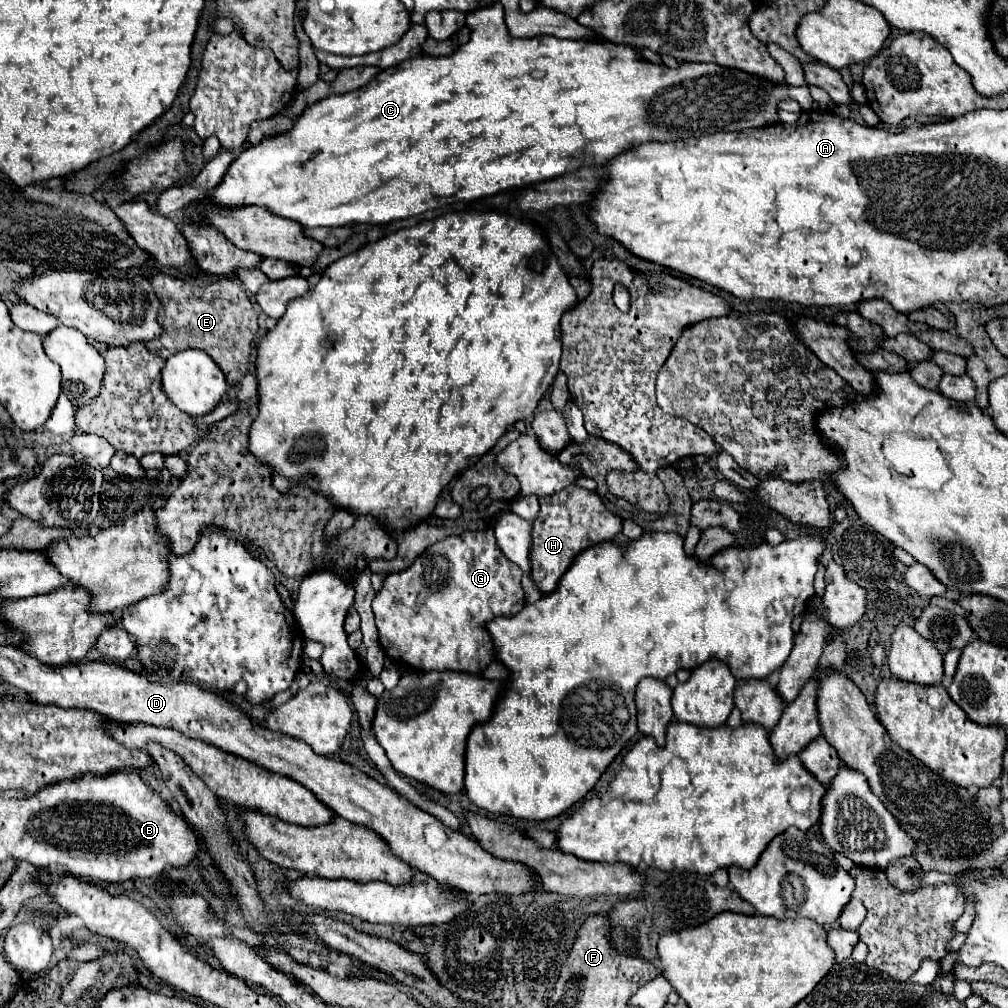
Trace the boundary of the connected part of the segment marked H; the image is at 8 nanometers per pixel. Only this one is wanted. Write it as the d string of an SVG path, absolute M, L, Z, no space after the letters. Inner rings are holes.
M568 486L564 488L564 492L556 492L556 496L544 496L544 500L540 500L538 518L532 522L532 580L542 590L542 594L554 592L562 574L568 570L572 560L590 546L590 540L594 546L612 540L620 532L622 520L606 510L596 492L578 486Z

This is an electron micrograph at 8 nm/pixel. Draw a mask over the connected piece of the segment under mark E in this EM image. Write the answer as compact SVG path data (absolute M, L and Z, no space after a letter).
M162 272L154 274L150 282L160 300L162 336L158 336L156 340L146 340L144 346L152 354L158 354L162 358L188 348L204 350L220 366L228 384L240 382L248 370L252 340L258 334L258 314L252 308L252 302L248 300L244 288L236 286L230 280L198 286Z

